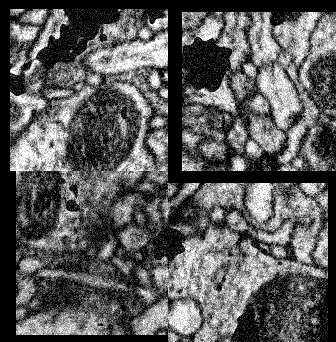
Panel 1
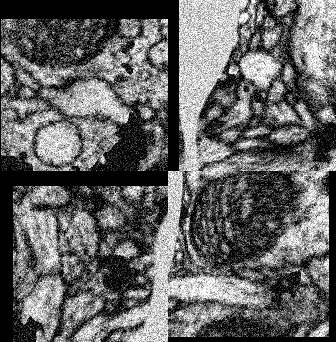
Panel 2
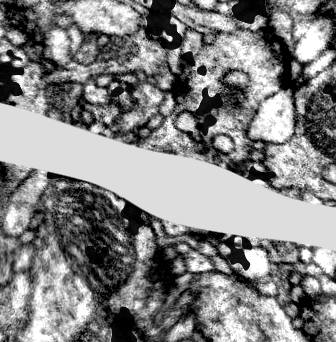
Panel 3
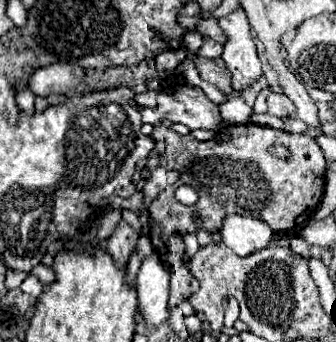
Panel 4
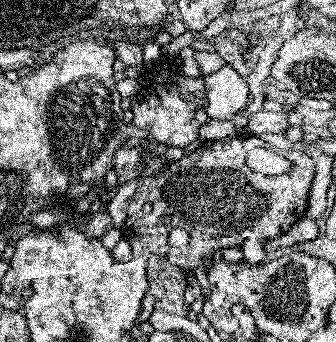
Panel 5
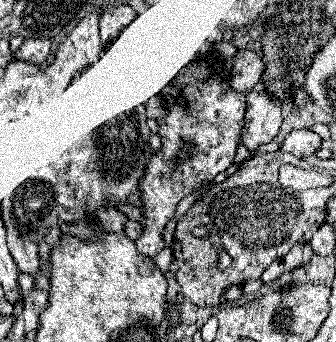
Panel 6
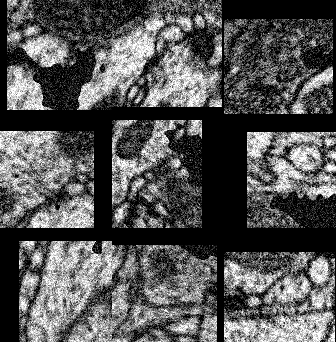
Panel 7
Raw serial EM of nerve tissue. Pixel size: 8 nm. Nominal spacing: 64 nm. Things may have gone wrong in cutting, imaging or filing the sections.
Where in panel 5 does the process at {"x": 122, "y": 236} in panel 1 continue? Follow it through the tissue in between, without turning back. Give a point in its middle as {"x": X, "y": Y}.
{"x": 100, "y": 224}

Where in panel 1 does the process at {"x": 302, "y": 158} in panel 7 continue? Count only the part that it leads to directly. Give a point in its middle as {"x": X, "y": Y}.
{"x": 283, "y": 97}

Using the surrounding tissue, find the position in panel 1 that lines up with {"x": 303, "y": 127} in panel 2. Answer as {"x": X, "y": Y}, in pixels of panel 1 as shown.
{"x": 111, "y": 222}

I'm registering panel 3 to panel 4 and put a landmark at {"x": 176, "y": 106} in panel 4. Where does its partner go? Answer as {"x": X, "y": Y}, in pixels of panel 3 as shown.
{"x": 134, "y": 113}

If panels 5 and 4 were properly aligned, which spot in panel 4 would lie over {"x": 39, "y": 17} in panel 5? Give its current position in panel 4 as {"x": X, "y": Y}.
{"x": 76, "y": 36}

